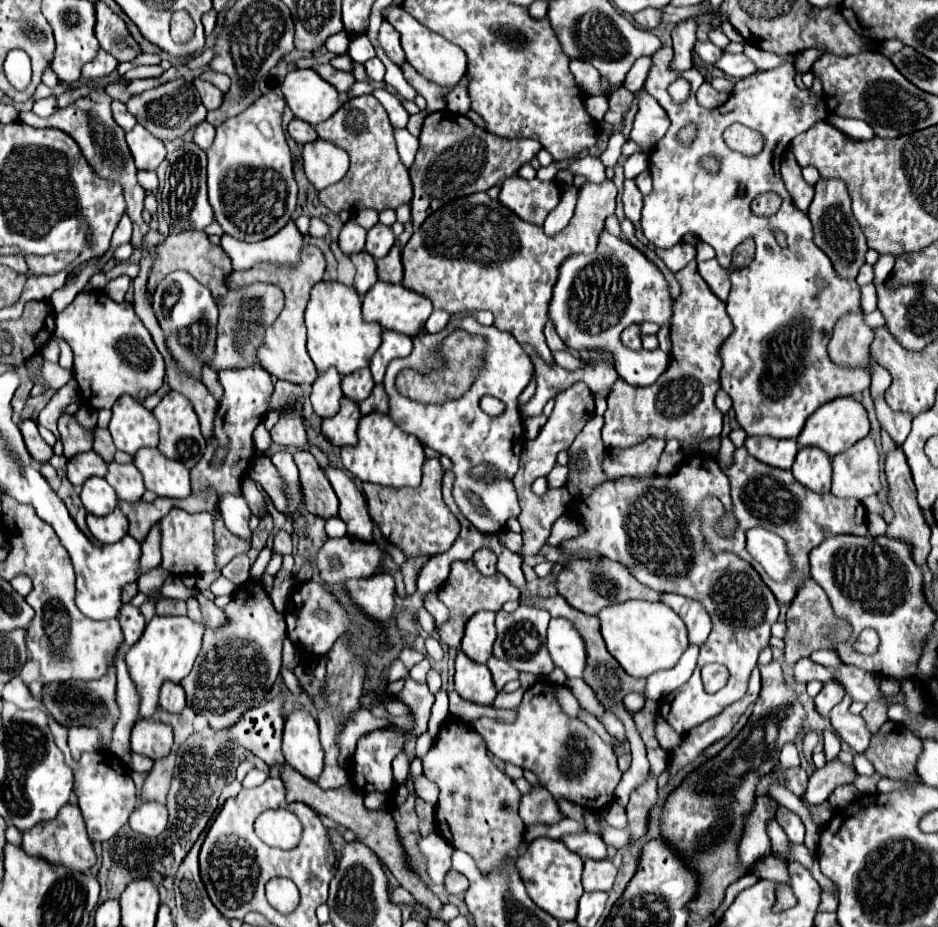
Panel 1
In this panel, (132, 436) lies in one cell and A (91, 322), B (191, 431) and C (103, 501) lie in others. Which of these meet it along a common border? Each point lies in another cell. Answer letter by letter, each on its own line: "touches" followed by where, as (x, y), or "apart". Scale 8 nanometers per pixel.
A: touches (127, 394)
B: touches (158, 427)
C: apart

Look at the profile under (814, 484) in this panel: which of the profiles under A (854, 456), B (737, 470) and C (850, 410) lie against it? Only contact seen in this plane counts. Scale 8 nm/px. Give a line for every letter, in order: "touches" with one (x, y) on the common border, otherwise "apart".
A: touches (832, 474)
B: touches (806, 486)
C: touches (817, 448)

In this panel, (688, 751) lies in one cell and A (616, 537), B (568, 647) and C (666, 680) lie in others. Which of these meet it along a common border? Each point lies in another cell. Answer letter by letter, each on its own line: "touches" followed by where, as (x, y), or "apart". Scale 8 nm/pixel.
A: touches (726, 706)
B: apart
C: apart

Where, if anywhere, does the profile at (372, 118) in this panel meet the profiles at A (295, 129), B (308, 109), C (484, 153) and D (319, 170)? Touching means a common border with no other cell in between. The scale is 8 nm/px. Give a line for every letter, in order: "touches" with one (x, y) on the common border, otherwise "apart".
A: touches (315, 131)
B: touches (331, 115)
C: touches (411, 184)
D: touches (348, 157)

